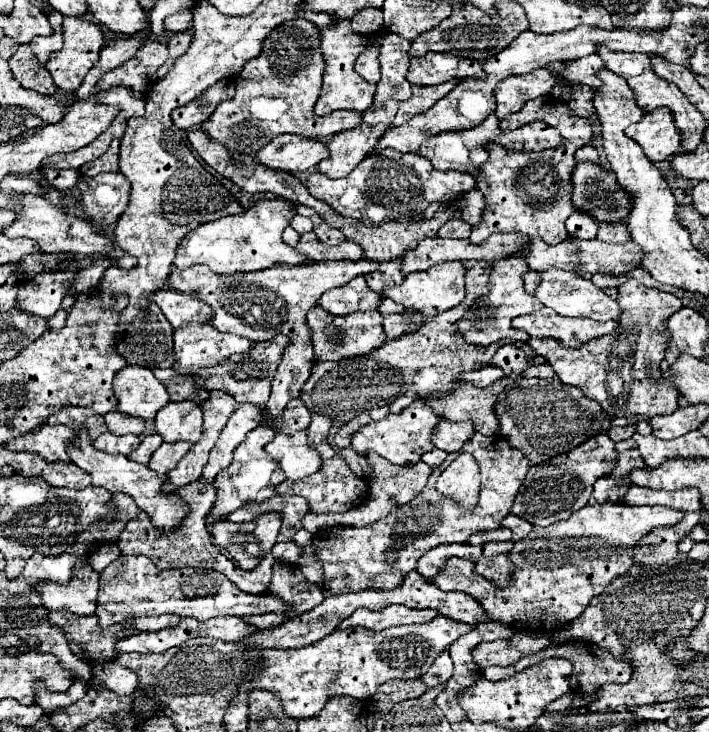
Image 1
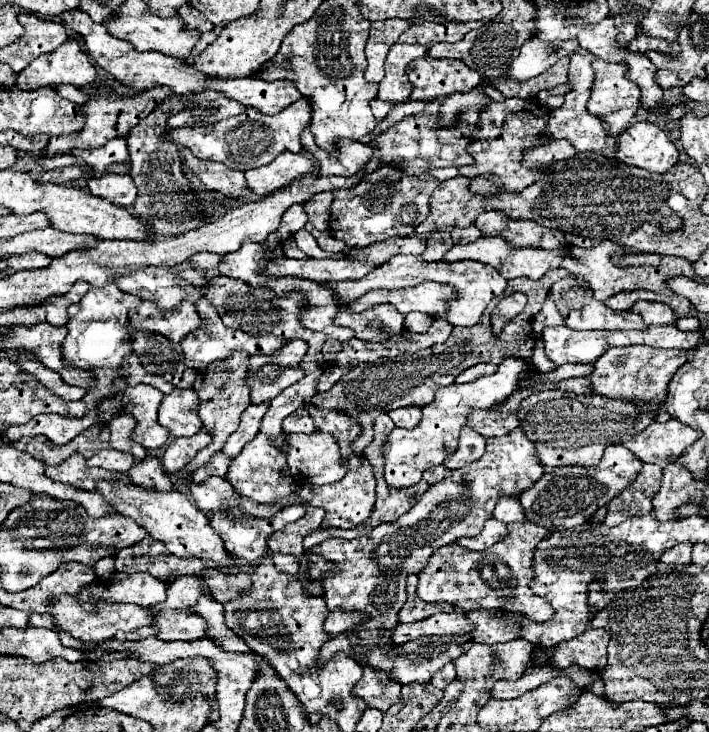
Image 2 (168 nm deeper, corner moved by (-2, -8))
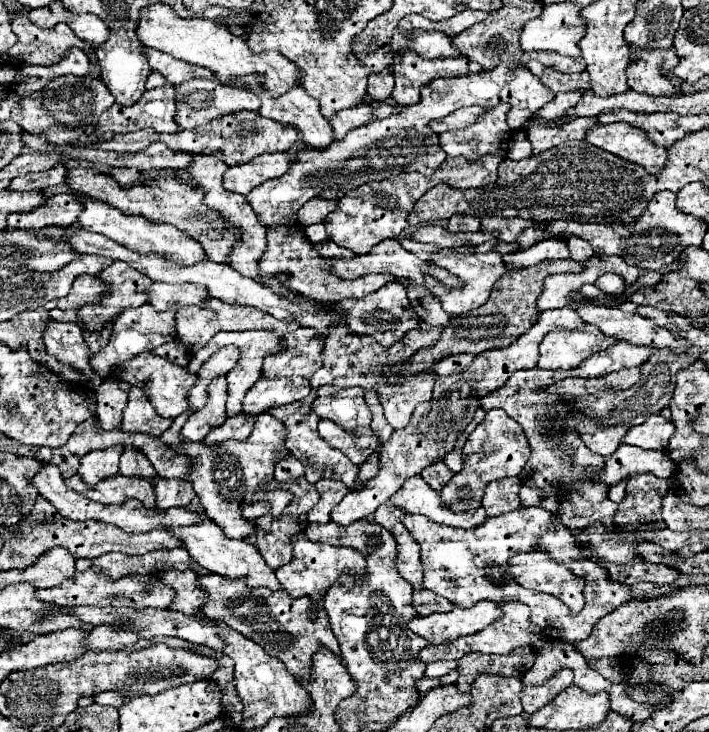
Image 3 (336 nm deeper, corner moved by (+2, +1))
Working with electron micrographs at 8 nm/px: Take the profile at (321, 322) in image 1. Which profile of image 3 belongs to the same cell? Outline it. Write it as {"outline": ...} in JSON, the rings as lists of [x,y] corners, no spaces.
{"outline":[[[196,155],[194,161],[192,161],[192,165],[190,165],[190,169],[188,169],[188,173],[194,177],[196,185],[204,191],[204,205],[208,205],[210,209],[214,209],[230,227],[234,227],[234,229],[238,231],[238,239],[236,239],[236,243],[234,243],[234,249],[230,251],[228,265],[230,265],[232,269],[236,269],[242,277],[250,277],[250,279],[258,281],[260,285],[264,285],[264,287],[276,291],[278,295],[286,297],[288,301],[298,303],[298,299],[304,299],[304,297],[298,295],[298,293],[294,293],[294,291],[290,291],[290,289],[286,289],[286,285],[280,283],[278,277],[260,275],[258,260],[264,254],[267,246],[266,228],[258,225],[258,219],[254,217],[254,211],[250,209],[250,205],[248,205],[248,201],[246,201],[244,195],[238,195],[238,193],[232,193],[232,191],[226,191],[226,189],[224,189],[222,175],[224,175],[226,169],[228,169],[228,167],[226,167],[222,161],[218,161],[218,157]]]}

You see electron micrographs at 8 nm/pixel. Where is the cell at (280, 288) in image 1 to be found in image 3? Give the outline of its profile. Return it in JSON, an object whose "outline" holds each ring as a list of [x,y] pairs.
{"outline":[[[458,251],[448,253],[448,255],[444,255],[444,253],[430,253],[430,263],[434,263],[434,265],[438,265],[438,267],[444,267],[446,271],[450,271],[452,275],[456,275],[456,277],[462,281],[462,287],[450,289],[450,287],[446,287],[444,283],[432,279],[432,275],[426,275],[424,285],[428,287],[428,291],[430,291],[434,297],[438,297],[438,301],[442,303],[442,309],[444,309],[446,313],[450,313],[450,315],[470,313],[472,309],[480,307],[480,305],[488,299],[494,283],[496,283],[496,281],[504,275],[504,271],[506,271],[504,261],[502,261],[502,255],[500,255],[498,251],[492,251],[492,253],[472,253],[472,255],[464,255],[464,253],[458,253]]]}

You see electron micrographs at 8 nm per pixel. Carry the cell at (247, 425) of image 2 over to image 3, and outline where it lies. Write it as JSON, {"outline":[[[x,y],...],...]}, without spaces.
{"outline":[[[288,377],[288,379],[258,379],[252,389],[246,393],[242,411],[248,417],[256,417],[258,413],[266,413],[270,407],[286,405],[304,399],[310,395],[310,381],[304,377]]]}

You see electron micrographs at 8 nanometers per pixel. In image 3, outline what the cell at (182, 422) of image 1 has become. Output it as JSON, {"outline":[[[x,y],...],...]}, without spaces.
{"outline":[[[142,353],[126,363],[122,363],[120,367],[116,367],[112,371],[114,379],[120,381],[128,381],[128,379],[148,379],[148,395],[150,399],[154,399],[154,407],[158,411],[160,417],[172,417],[176,419],[178,415],[186,413],[190,409],[190,401],[188,401],[188,391],[190,387],[196,383],[196,375],[188,373],[188,369],[170,363],[168,359],[162,359],[158,355],[152,353]]]}

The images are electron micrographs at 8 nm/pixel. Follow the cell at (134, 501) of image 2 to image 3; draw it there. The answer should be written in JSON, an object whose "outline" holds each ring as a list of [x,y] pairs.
{"outline":[[[202,519],[200,523],[190,525],[190,527],[170,527],[168,533],[178,537],[182,541],[182,547],[190,553],[190,557],[196,559],[200,563],[200,567],[204,567],[210,573],[226,575],[230,579],[248,577],[250,587],[268,587],[268,589],[280,589],[282,587],[278,583],[274,571],[264,563],[262,555],[258,553],[258,549],[252,543],[228,539],[212,519]]]}

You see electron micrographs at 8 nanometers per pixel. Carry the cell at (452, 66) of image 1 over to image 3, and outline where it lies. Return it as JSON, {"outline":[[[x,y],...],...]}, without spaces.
{"outline":[[[400,53],[398,65],[394,65],[394,91],[392,99],[398,105],[414,105],[420,97],[422,85],[434,77],[462,75],[468,71],[466,57],[440,57],[440,59],[422,59],[414,53]]]}

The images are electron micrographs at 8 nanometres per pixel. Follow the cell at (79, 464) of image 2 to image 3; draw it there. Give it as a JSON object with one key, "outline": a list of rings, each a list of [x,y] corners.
{"outline":[[[76,473],[72,477],[68,477],[68,487],[98,501],[98,503],[122,503],[130,497],[138,499],[144,503],[144,507],[154,509],[154,489],[150,485],[150,481],[146,481],[144,477],[126,477],[126,475],[114,475],[114,477],[106,477],[100,479],[96,483],[96,487],[88,487],[86,481]]]}

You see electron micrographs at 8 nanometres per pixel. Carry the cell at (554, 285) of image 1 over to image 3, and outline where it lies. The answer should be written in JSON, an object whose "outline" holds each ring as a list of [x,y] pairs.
{"outline":[[[580,291],[570,295],[570,303],[576,307],[574,311],[580,315],[580,319],[582,319],[584,323],[594,325],[594,327],[598,327],[602,333],[606,333],[606,335],[614,335],[614,337],[618,337],[620,341],[632,341],[632,343],[636,343],[636,345],[650,345],[650,347],[658,347],[658,349],[670,347],[670,349],[674,349],[676,353],[682,353],[682,351],[686,351],[686,349],[690,347],[690,343],[688,343],[686,339],[682,339],[682,337],[674,337],[668,329],[658,327],[652,319],[642,317],[642,315],[636,315],[636,313],[630,315],[630,313],[624,313],[624,311],[620,311],[620,309],[616,309],[616,307],[596,305],[596,303],[592,303],[590,299],[586,299]]]}

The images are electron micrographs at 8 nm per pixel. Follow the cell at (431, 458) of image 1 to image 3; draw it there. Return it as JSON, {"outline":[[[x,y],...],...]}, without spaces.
{"outline":[[[436,461],[436,463],[428,465],[428,467],[422,471],[424,481],[426,481],[432,489],[436,489],[436,491],[440,491],[442,485],[446,485],[446,481],[450,481],[452,475],[454,475],[454,473],[446,467],[444,461]]]}

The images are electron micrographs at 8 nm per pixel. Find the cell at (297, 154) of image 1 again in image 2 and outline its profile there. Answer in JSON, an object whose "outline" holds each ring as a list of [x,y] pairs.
{"outline":[[[282,152],[274,162],[254,168],[254,170],[246,170],[244,178],[246,178],[246,186],[252,194],[268,196],[314,170],[316,170],[316,166],[310,156]]]}

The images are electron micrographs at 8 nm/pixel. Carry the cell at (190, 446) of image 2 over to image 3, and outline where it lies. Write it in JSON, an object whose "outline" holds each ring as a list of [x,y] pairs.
{"outline":[[[218,377],[208,387],[208,403],[190,415],[186,425],[182,427],[180,435],[184,441],[202,441],[210,429],[222,425],[226,421],[226,379]]]}

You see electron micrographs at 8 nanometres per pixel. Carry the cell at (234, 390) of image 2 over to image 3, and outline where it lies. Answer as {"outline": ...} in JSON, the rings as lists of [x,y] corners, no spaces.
{"outline":[[[220,331],[220,333],[216,333],[216,337],[214,337],[208,345],[204,345],[204,347],[190,359],[188,369],[190,369],[190,373],[198,373],[198,369],[206,363],[206,359],[208,359],[212,353],[216,353],[218,349],[228,347],[228,345],[238,347],[240,359],[238,359],[236,367],[226,375],[226,381],[228,381],[228,403],[226,403],[226,413],[228,413],[228,417],[234,417],[234,415],[238,415],[238,413],[242,411],[242,399],[244,399],[244,395],[248,393],[248,389],[260,379],[262,361],[264,361],[264,357],[266,357],[266,353],[274,353],[274,349],[278,347],[278,341],[282,341],[282,339],[276,337],[276,335],[272,335],[272,333],[266,333],[266,331],[242,331],[242,333]]]}

